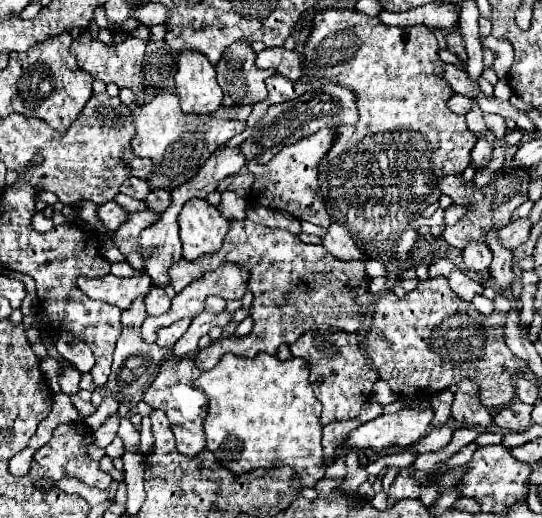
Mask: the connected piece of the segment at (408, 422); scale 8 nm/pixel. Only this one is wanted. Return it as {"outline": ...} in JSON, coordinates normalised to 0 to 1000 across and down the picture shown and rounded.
{"outline":[[[764,788],[764,807],[745,807],[745,792],[731,799],[705,799],[664,826],[657,826],[627,865],[638,869],[686,869],[690,876],[705,876],[720,865],[753,865],[779,842],[797,815],[797,792],[771,795]]]}

